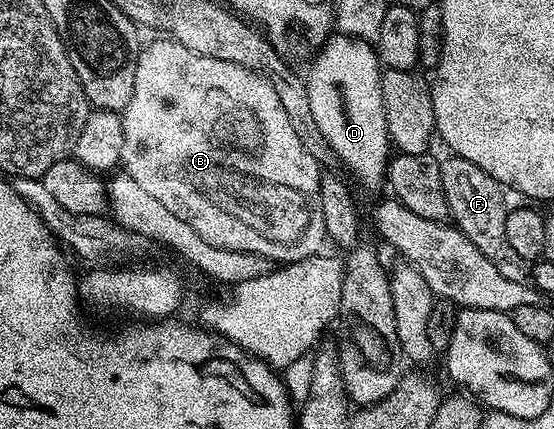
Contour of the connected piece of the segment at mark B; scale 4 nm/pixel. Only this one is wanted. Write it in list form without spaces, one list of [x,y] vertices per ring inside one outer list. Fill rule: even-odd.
[[[161,37],[154,43],[146,42],[137,54],[135,65],[135,93],[131,93],[131,101],[125,107],[121,120],[123,121],[123,153],[121,163],[124,174],[130,175],[140,187],[155,201],[161,202],[166,209],[171,209],[175,217],[187,221],[207,245],[215,245],[223,249],[239,251],[246,256],[266,255],[274,259],[274,264],[284,265],[294,263],[318,254],[321,246],[326,246],[327,236],[323,219],[323,205],[321,204],[321,176],[322,164],[318,163],[307,149],[303,149],[303,141],[299,141],[299,133],[295,133],[295,125],[291,125],[291,117],[287,117],[287,109],[283,109],[283,101],[279,101],[279,93],[264,75],[249,71],[246,67],[235,65],[231,61],[223,61],[219,57],[200,55],[187,49],[172,37]]]

